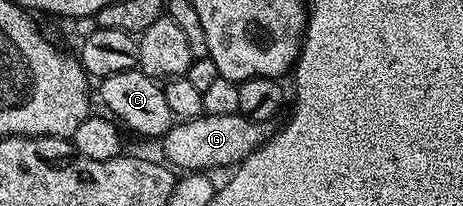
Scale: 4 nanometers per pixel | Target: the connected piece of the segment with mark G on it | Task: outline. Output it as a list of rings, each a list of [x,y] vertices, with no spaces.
[[[207,115],[197,119],[175,122],[167,135],[162,136],[160,146],[166,156],[165,162],[182,173],[210,173],[213,167],[233,168],[245,163],[253,151],[257,151],[272,134],[264,123],[245,119],[242,115]]]

